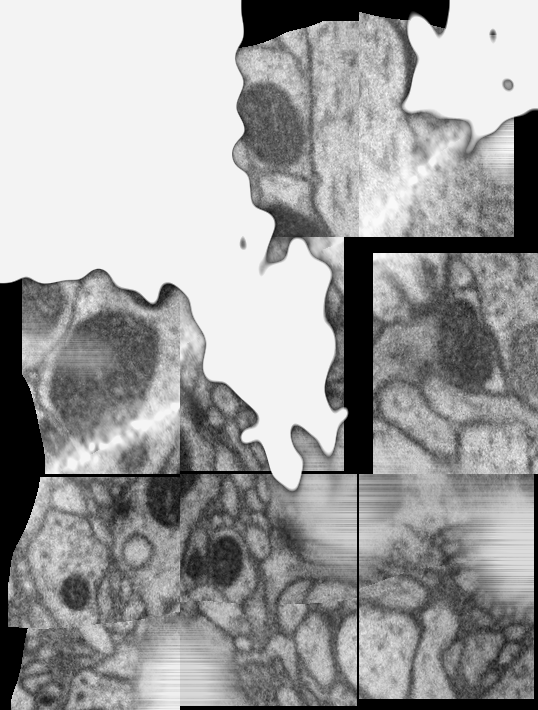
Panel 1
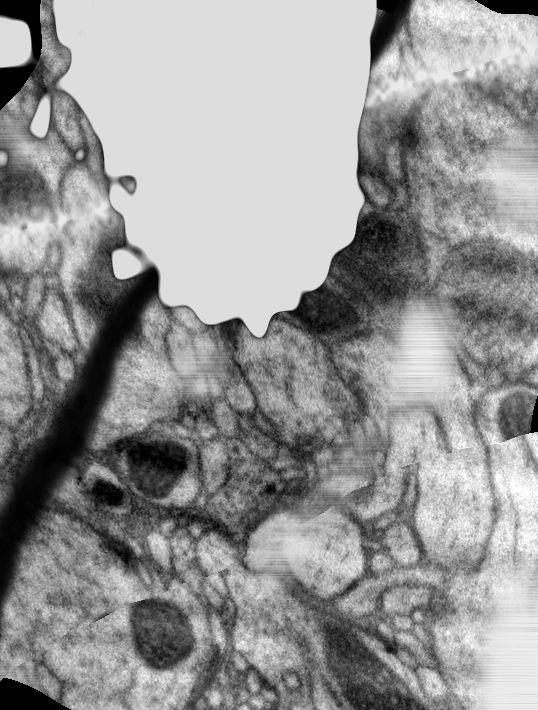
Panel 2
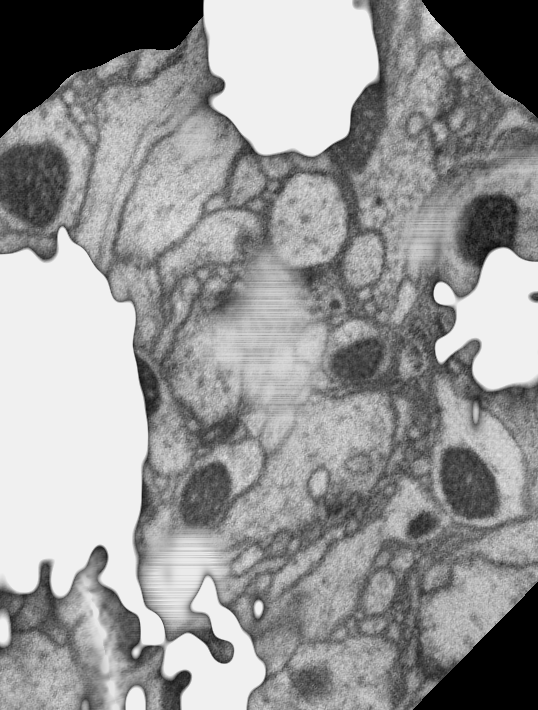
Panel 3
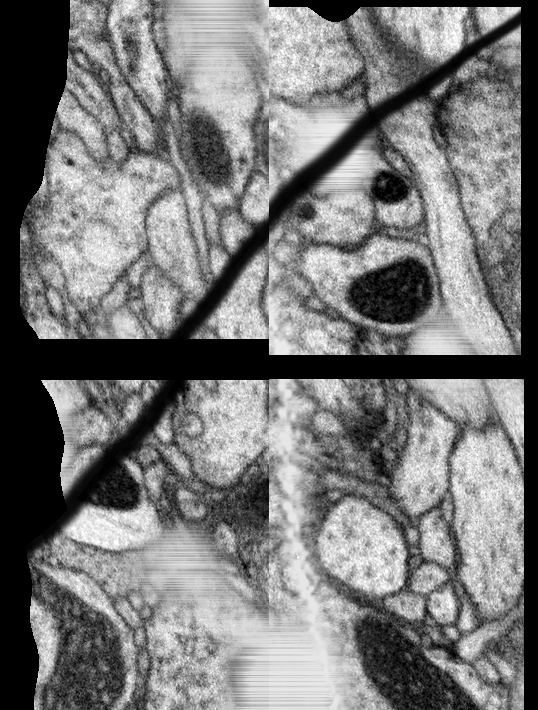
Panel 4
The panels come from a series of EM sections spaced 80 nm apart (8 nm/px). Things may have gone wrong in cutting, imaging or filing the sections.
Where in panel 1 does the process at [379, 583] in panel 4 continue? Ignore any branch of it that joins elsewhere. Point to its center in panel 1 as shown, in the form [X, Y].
[374, 644]

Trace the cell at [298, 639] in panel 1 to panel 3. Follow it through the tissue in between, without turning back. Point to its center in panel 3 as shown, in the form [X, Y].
[362, 265]

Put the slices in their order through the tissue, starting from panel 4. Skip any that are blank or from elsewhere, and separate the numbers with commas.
4, 3, 2, 1

